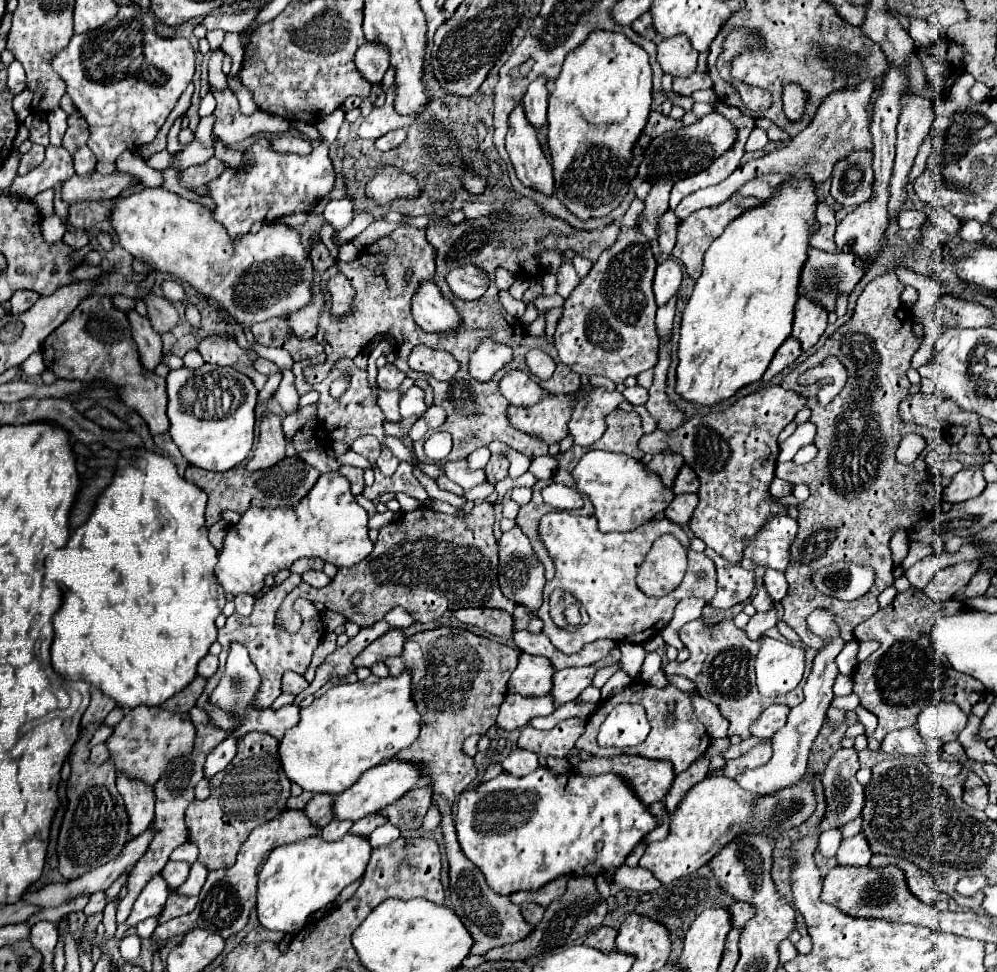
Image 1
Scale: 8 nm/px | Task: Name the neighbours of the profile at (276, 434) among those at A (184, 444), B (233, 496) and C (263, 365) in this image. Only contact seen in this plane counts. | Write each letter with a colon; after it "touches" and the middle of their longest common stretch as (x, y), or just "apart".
A: touches (252, 449)
B: touches (264, 468)
C: apart

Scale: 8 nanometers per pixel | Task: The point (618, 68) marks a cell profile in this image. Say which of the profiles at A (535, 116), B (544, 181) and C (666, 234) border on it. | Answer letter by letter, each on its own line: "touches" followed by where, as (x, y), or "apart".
A: touches (547, 105)
B: touches (551, 169)
C: apart

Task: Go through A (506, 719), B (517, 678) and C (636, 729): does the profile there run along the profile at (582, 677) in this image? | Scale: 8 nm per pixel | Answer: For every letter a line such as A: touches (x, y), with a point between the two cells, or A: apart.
A: touches (552, 701)
B: touches (551, 682)
C: apart

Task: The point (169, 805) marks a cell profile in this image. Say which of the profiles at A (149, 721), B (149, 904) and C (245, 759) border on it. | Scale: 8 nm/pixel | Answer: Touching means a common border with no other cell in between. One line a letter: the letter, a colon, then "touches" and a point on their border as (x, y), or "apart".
A: touches (183, 754)
B: touches (138, 895)
C: touches (184, 819)

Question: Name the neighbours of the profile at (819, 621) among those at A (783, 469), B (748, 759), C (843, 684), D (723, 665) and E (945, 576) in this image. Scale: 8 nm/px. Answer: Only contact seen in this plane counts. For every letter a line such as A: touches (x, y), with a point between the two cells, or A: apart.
A: touches (818, 634)
B: touches (760, 765)
C: touches (834, 683)
D: touches (805, 682)
E: apart

